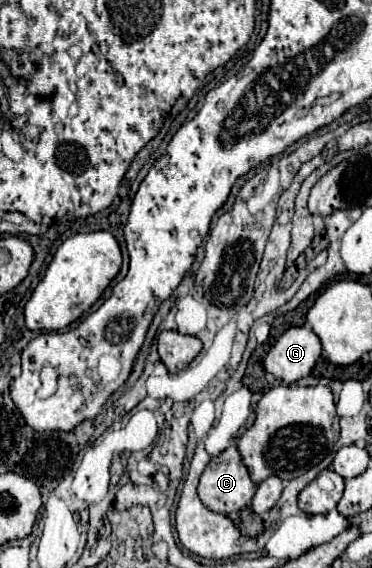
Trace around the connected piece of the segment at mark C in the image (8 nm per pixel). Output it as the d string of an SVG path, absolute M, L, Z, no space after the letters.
M234 441L218 457L212 457L212 461L208 463L208 467L204 469L204 475L202 475L200 485L198 485L198 495L200 495L202 503L208 509L218 511L218 513L224 513L224 515L232 515L232 513L242 511L244 507L248 507L252 503L252 497L256 493L256 487L258 485L250 479L250 473L246 469L246 465L242 463L240 451L238 451L236 441Z

